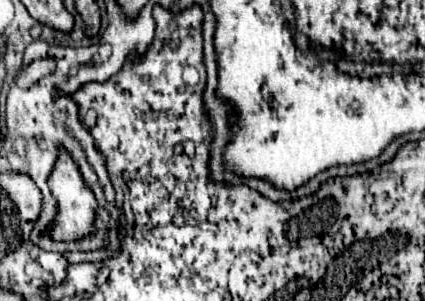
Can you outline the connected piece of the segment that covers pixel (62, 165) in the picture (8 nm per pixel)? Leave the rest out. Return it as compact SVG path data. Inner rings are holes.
M59 148L59 156L55 160L55 168L49 176L49 188L53 198L57 200L57 214L51 222L51 226L45 230L47 236L51 236L55 242L75 242L85 236L91 236L97 232L95 228L95 210L97 210L97 198L87 186L77 162L71 158L71 154L65 148Z

